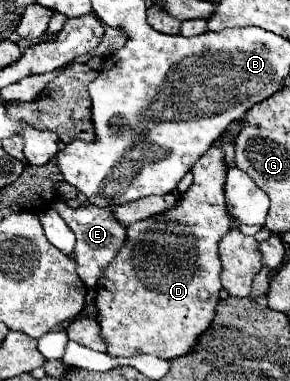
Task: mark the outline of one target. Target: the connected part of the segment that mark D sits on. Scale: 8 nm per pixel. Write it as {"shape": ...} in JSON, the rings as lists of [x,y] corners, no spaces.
{"shape":[[[211,146],[211,150],[207,150],[197,164],[191,168],[191,174],[195,178],[195,182],[191,184],[191,188],[187,192],[179,194],[179,204],[175,204],[175,208],[169,208],[167,212],[161,212],[159,216],[151,216],[147,220],[135,222],[127,226],[127,238],[123,248],[119,250],[119,254],[109,262],[109,266],[103,270],[103,274],[99,276],[99,286],[109,290],[113,294],[113,298],[97,298],[97,310],[99,310],[99,324],[101,324],[101,336],[103,340],[109,344],[107,354],[111,356],[137,356],[137,354],[157,354],[159,358],[179,358],[185,356],[187,352],[193,352],[199,336],[209,328],[213,316],[215,316],[215,306],[219,302],[219,290],[221,286],[221,258],[219,258],[219,240],[231,230],[231,218],[225,212],[225,196],[223,196],[223,180],[227,174],[227,166],[225,166],[225,158],[223,158],[223,150]]]}

